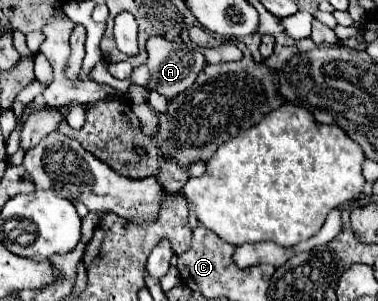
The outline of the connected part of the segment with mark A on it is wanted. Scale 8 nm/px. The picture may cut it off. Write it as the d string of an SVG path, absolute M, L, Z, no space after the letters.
M153 36L147 40L147 68L149 68L149 86L131 86L129 88L129 96L135 104L139 102L147 102L149 100L149 90L157 90L161 96L165 96L167 100L177 98L181 92L185 92L189 86L193 86L193 82L197 80L197 74L203 70L205 66L205 58L199 50L167 50L167 44L157 42L157 38L161 36Z

